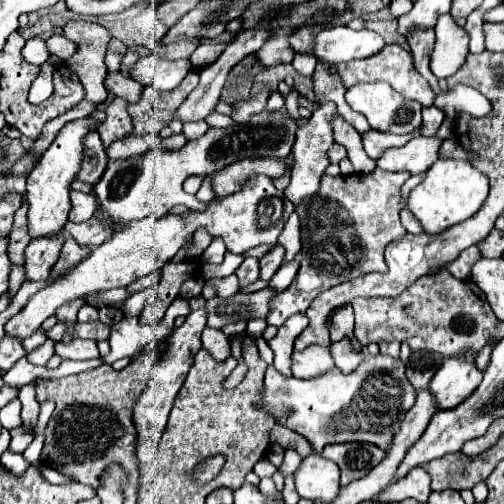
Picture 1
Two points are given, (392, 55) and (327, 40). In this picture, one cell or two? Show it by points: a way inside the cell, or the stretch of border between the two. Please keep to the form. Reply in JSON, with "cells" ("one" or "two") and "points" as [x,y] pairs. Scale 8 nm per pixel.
{"cells":"two","points":[[330,65],[373,57],[374,55],[381,53],[382,49],[384,49],[384,47],[387,47],[387,45]]}

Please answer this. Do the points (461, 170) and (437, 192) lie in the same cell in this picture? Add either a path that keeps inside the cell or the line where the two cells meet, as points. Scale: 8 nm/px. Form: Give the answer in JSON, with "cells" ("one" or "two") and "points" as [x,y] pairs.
{"cells":"one","points":[[447,179]]}

